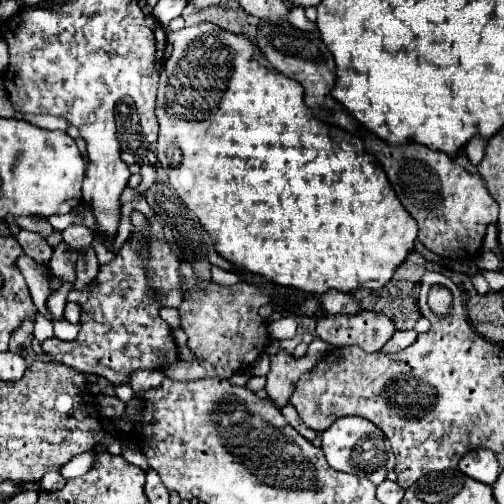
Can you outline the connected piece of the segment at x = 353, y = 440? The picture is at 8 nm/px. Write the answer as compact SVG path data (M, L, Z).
M340 417L326 431L320 433L320 439L322 439L322 451L332 469L344 473L360 473L360 477L368 477L376 485L380 485L386 479L388 471L394 469L396 457L388 445L388 439L384 437L382 429L368 419Z

